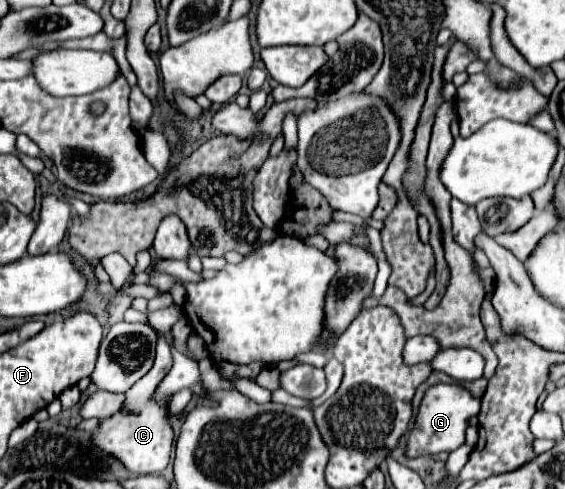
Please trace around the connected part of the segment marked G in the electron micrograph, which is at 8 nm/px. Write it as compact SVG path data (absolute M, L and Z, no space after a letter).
M434 384L426 390L418 414L414 418L414 428L408 434L406 452L404 456L408 460L420 458L420 456L434 456L440 452L452 452L464 444L464 432L468 428L468 420L472 416L478 416L480 412L480 398L474 398L470 390L460 388L458 384Z

